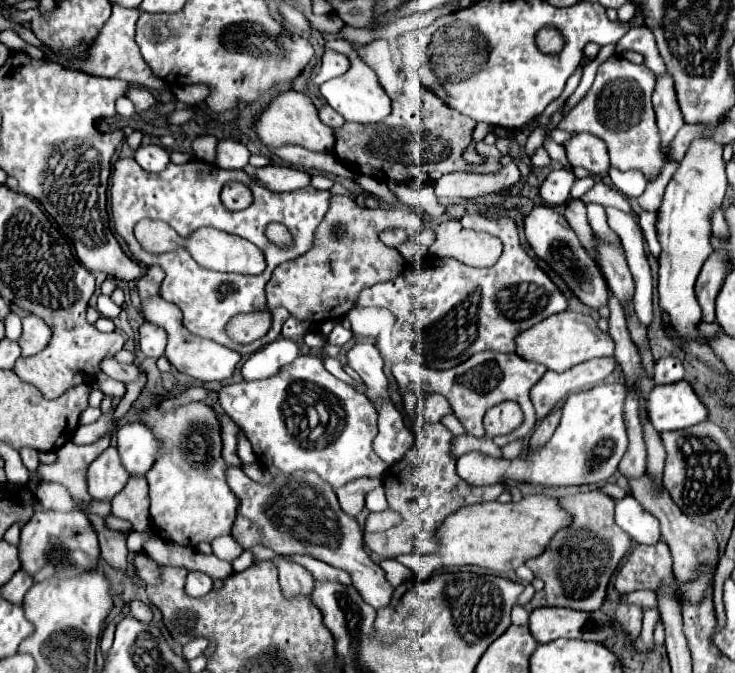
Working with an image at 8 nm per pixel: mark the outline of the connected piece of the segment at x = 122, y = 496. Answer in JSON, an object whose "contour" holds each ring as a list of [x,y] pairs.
{"contour":[[[145,477],[131,479],[127,483],[127,489],[123,489],[113,501],[111,501],[113,515],[129,521],[133,525],[134,532],[153,532],[152,522],[149,516],[149,495],[147,495],[147,483]]]}

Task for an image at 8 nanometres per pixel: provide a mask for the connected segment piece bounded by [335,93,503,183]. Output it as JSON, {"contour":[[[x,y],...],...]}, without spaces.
{"contour":[[[433,93],[419,99],[413,115],[389,115],[385,123],[361,125],[361,123],[345,123],[341,129],[335,129],[335,157],[345,163],[355,175],[369,175],[379,181],[407,181],[419,179],[437,181],[445,173],[467,171],[467,173],[497,173],[501,169],[501,153],[495,145],[487,145],[479,141],[479,151],[487,157],[483,165],[469,165],[463,161],[463,151],[473,143],[475,121],[457,113],[455,109],[447,109],[441,99]]]}

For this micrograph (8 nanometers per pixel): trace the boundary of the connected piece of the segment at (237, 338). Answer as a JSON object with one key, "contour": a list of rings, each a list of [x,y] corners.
{"contour":[[[270,312],[241,313],[227,323],[227,335],[237,343],[248,344],[265,335],[270,325]]]}

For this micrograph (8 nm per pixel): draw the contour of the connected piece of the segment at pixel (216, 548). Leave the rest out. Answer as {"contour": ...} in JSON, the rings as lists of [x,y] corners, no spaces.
{"contour":[[[223,535],[223,537],[217,537],[213,543],[213,553],[219,557],[219,559],[233,559],[241,553],[241,547],[239,543],[231,537],[231,535]]]}

